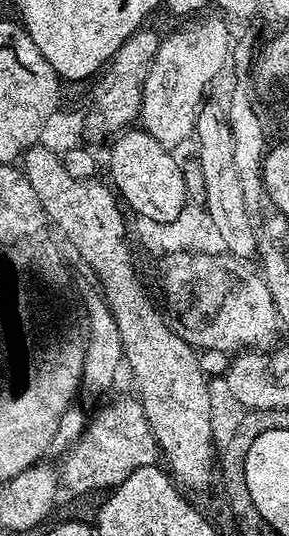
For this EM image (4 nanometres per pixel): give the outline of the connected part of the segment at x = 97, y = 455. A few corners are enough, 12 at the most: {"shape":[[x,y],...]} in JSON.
{"shape":[[132,397],[89,422],[59,482],[92,495],[159,462]]}

